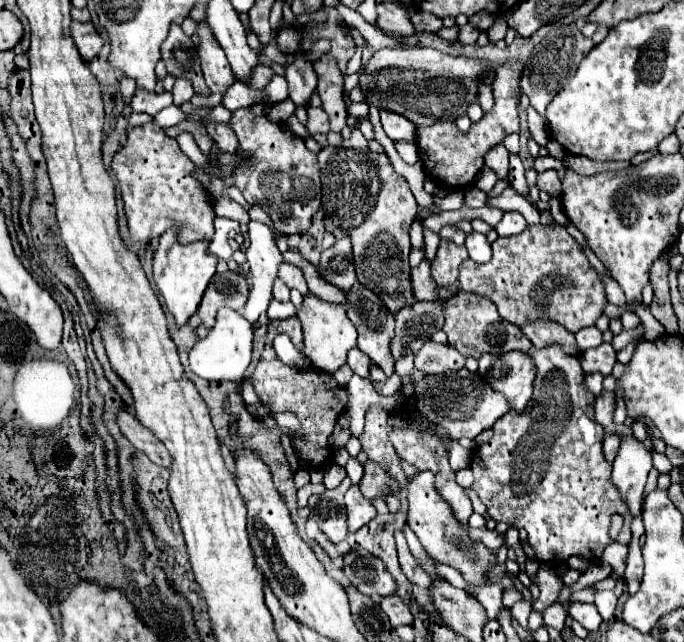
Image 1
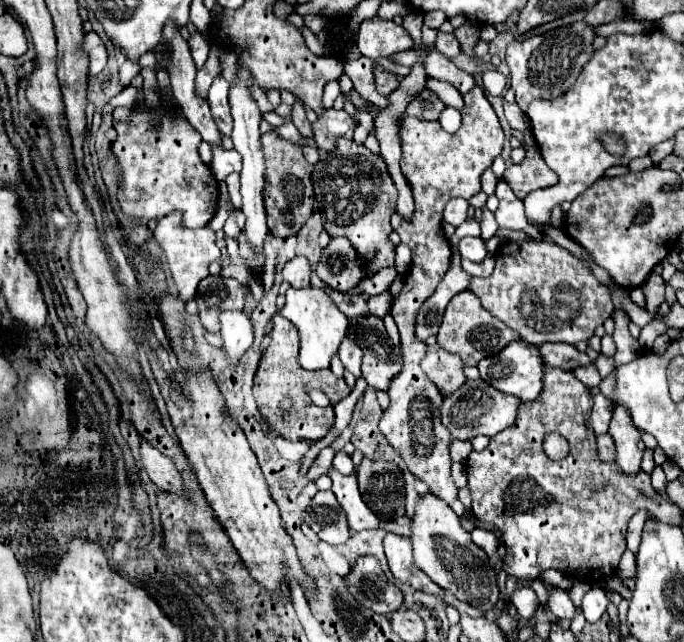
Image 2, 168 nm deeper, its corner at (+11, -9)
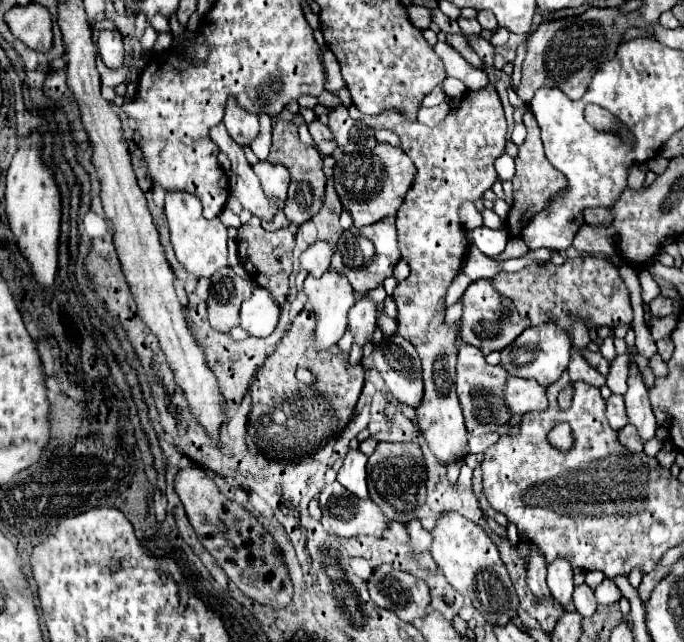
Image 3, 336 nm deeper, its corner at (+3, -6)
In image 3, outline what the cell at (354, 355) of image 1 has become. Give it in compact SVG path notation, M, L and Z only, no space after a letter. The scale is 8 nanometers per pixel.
M361 300L357 302L347 316L347 326L353 334L353 342L359 344L361 348L365 348L367 342L373 340L373 332L377 328L377 320L375 320L375 310L377 306L371 300Z

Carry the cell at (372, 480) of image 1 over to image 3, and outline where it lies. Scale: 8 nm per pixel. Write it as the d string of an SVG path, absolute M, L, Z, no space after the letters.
M379 442L367 462L367 486L371 500L381 512L395 522L411 522L417 518L417 510L425 504L425 462L417 444L389 444Z

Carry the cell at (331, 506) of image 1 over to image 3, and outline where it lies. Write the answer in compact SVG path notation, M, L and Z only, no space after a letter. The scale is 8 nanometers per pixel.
M339 482L323 488L319 504L325 530L341 538L351 538L359 534L381 536L389 522L371 500L361 502L359 498L349 494Z

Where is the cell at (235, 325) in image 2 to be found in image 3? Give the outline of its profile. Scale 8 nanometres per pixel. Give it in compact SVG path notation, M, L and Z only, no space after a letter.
M255 288L253 296L241 304L239 326L257 338L267 338L279 320L279 308L265 288Z

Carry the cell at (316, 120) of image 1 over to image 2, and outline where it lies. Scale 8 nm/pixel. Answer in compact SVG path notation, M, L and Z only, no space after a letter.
M327 109L315 123L313 123L313 133L315 133L315 145L323 151L333 151L337 149L337 139L347 137L353 139L355 123L351 117L341 109Z

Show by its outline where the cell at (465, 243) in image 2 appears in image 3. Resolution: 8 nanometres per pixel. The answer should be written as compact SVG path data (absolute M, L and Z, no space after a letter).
M487 226L473 230L473 244L485 254L485 256L497 256L505 250L507 234L503 230L491 230Z

